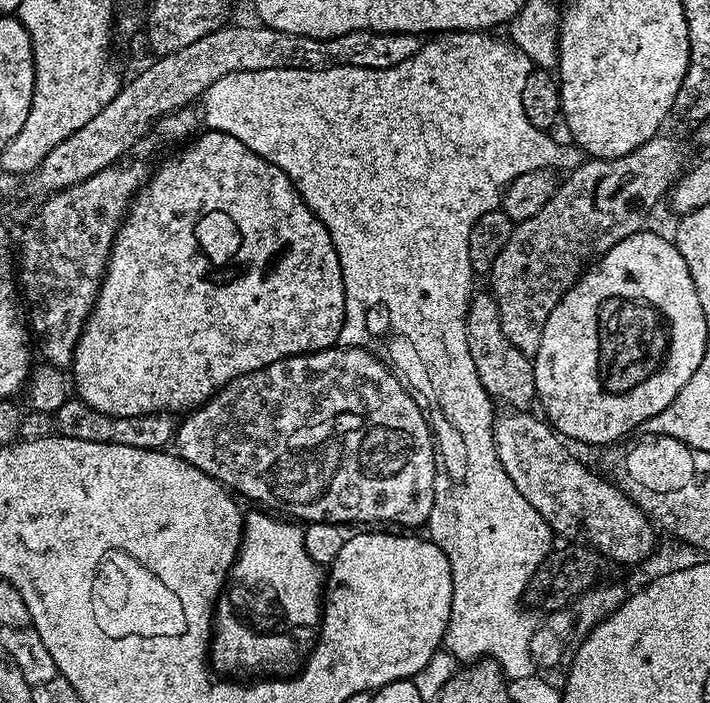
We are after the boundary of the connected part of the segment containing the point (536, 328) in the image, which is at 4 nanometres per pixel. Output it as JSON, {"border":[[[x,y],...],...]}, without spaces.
{"border":[[[658,134],[654,138],[650,138],[642,146],[638,146],[638,150],[634,150],[630,154],[622,154],[622,158],[617,160],[593,160],[585,159],[585,164],[580,164],[568,177],[559,181],[554,198],[550,198],[550,202],[546,202],[546,206],[542,206],[542,210],[538,210],[538,214],[534,214],[534,218],[526,218],[519,221],[513,227],[510,234],[510,242],[506,242],[506,246],[502,249],[502,254],[498,254],[498,258],[494,258],[494,266],[490,273],[492,285],[490,291],[492,297],[498,302],[498,314],[502,322],[502,334],[506,334],[506,338],[510,338],[510,346],[518,346],[518,350],[522,350],[522,354],[526,354],[529,358],[535,357],[538,346],[542,342],[542,330],[546,326],[546,318],[550,318],[550,310],[554,310],[554,306],[558,306],[558,302],[572,289],[572,285],[580,279],[582,273],[593,262],[600,259],[605,252],[608,252],[618,242],[622,242],[627,236],[633,236],[635,232],[641,231],[645,227],[644,224],[648,220],[648,215],[652,212],[652,207],[659,202],[660,199],[665,199],[666,193],[676,183],[678,177],[685,171],[686,163],[684,164],[684,144],[680,140],[675,140],[672,136],[664,136]]]}

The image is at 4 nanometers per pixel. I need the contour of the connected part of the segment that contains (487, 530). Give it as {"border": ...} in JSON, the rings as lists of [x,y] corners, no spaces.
{"border":[[[487,31],[482,32],[450,32],[441,35],[439,38],[432,38],[429,42],[421,43],[418,54],[414,54],[410,58],[406,58],[406,62],[398,62],[398,66],[390,66],[386,70],[366,70],[358,66],[338,66],[337,68],[327,68],[326,70],[294,70],[293,68],[279,68],[278,70],[254,70],[253,72],[235,72],[234,74],[226,74],[226,78],[218,78],[218,82],[214,82],[214,86],[210,86],[204,91],[202,97],[202,124],[205,129],[213,132],[225,132],[230,134],[230,138],[238,138],[238,142],[242,142],[242,146],[252,148],[254,154],[258,154],[262,158],[266,158],[266,162],[270,162],[274,166],[278,166],[278,170],[282,170],[292,180],[292,186],[302,199],[306,202],[306,206],[310,211],[319,218],[326,226],[326,230],[330,234],[330,238],[336,247],[336,253],[340,259],[342,266],[342,278],[344,279],[344,321],[342,322],[342,330],[340,331],[339,343],[350,348],[363,348],[365,352],[371,352],[389,372],[402,382],[402,386],[411,390],[422,401],[422,407],[428,417],[428,426],[432,429],[432,439],[436,450],[436,485],[434,486],[434,506],[430,510],[430,518],[426,525],[427,535],[430,537],[433,544],[438,545],[446,554],[446,558],[450,562],[450,578],[452,579],[452,605],[450,606],[450,622],[448,628],[444,632],[443,647],[449,652],[450,655],[456,656],[460,662],[475,662],[485,658],[494,661],[501,672],[509,681],[526,678],[533,675],[534,665],[530,658],[530,638],[534,634],[536,625],[538,623],[537,617],[532,617],[526,609],[520,605],[520,599],[524,596],[524,591],[528,588],[528,583],[532,580],[532,575],[536,571],[541,571],[542,565],[547,561],[549,552],[553,551],[554,533],[552,527],[546,522],[546,518],[542,518],[542,514],[538,514],[538,510],[534,510],[534,506],[530,506],[530,502],[526,502],[526,498],[522,498],[522,494],[518,494],[518,486],[514,486],[514,482],[510,482],[510,474],[506,474],[506,470],[502,466],[502,462],[496,453],[496,443],[494,442],[494,434],[492,433],[492,426],[494,423],[494,401],[492,397],[486,394],[486,390],[482,386],[482,382],[478,378],[478,370],[474,370],[474,358],[470,358],[470,346],[466,342],[466,314],[468,313],[468,303],[472,301],[474,295],[474,287],[472,288],[472,279],[474,273],[470,266],[470,246],[468,245],[468,235],[470,234],[470,226],[474,226],[474,222],[478,222],[478,218],[483,212],[493,211],[494,206],[499,205],[500,197],[503,193],[504,187],[510,182],[514,182],[514,178],[518,178],[518,174],[529,172],[530,170],[538,170],[542,166],[557,166],[564,160],[564,152],[560,148],[556,148],[556,144],[552,140],[548,140],[549,133],[543,128],[535,128],[530,122],[530,118],[526,118],[526,110],[522,110],[522,86],[526,86],[526,78],[534,70],[534,65],[528,59],[526,54],[516,51],[511,43],[505,42],[503,39],[495,40],[495,35],[489,34]]]}

